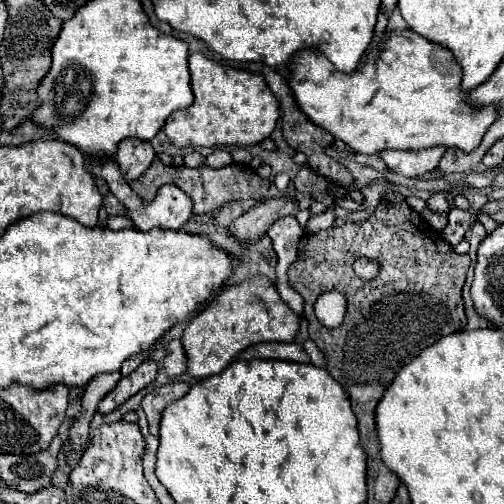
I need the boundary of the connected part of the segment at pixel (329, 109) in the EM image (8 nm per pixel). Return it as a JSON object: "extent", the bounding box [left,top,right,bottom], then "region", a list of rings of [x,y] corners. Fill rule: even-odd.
{"extent":[288,30,496,154],"region":[[[402,30],[400,34],[390,34],[386,42],[370,52],[356,72],[344,74],[334,68],[334,64],[324,58],[318,48],[306,48],[292,56],[288,66],[288,86],[300,112],[312,120],[316,126],[330,132],[334,138],[348,144],[358,154],[378,154],[386,148],[390,150],[422,150],[422,148],[460,148],[472,152],[488,126],[496,120],[494,108],[472,108],[460,88],[462,70],[450,50],[424,40],[412,30]]]}

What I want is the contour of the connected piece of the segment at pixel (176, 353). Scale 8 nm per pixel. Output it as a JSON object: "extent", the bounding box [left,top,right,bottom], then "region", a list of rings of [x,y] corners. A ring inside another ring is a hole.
{"extent":[164,340,186,378],"region":[[[172,340],[164,358],[164,372],[168,378],[176,378],[186,372],[186,356],[180,340]]]}

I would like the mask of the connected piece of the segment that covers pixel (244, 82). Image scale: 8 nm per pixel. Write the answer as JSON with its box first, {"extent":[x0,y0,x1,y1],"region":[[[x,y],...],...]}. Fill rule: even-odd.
{"extent":[164,54,280,148],"region":[[[190,54],[188,64],[192,74],[194,104],[174,112],[164,126],[168,140],[176,148],[214,148],[228,144],[248,146],[258,144],[272,134],[280,116],[278,100],[260,74],[218,64],[202,54]]]}

